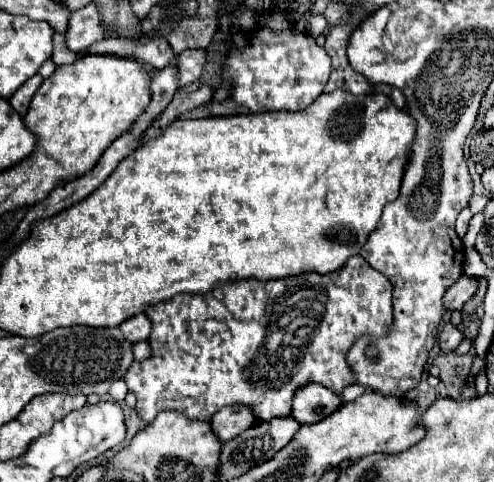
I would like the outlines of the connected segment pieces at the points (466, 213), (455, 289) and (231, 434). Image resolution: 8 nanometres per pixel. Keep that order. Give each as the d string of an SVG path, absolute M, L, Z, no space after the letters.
M464 208L457 216L457 219L455 222L455 231L460 239L464 238L469 226L469 222L472 217L473 217L473 214L469 210L469 208Z
M461 276L449 290L447 294L443 296L443 306L445 306L445 312L451 312L451 310L461 310L463 304L477 292L477 280L475 278L469 278L469 276Z
M227 406L219 410L215 418L211 418L211 430L221 442L239 436L243 430L247 430L253 424L255 424L255 414L245 406Z

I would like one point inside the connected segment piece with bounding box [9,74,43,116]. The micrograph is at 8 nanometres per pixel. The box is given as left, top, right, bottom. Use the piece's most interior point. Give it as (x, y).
(21, 99)

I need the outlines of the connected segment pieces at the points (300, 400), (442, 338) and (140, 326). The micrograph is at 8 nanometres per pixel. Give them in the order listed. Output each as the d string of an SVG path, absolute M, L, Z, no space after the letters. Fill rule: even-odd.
M307 384L295 392L291 416L299 424L315 424L343 404L341 396L321 384Z
M447 322L443 332L439 334L439 348L441 348L441 352L453 352L463 338L465 338L463 332L457 326L453 326L451 322Z
M137 314L135 318L129 318L127 322L119 324L119 330L123 330L123 336L135 344L135 342L141 342L141 340L147 340L149 332L151 332L151 322L145 314Z

